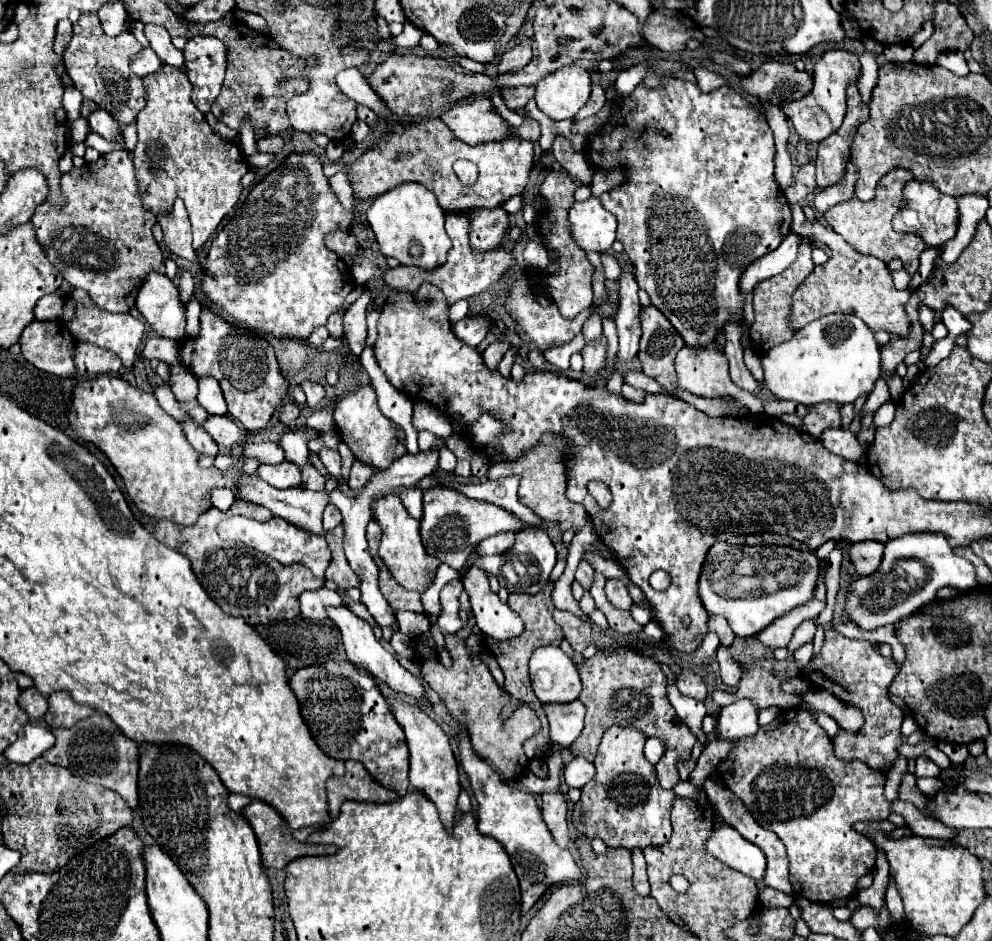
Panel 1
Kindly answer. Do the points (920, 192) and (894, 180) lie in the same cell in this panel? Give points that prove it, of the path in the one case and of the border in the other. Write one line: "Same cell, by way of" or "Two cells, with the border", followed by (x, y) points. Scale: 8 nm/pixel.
Two cells, with the border (913, 180), (903, 187), (903, 204), (899, 212), (893, 217), (892, 228), (897, 233), (918, 235), (918, 238), (924, 241), (926, 248)

